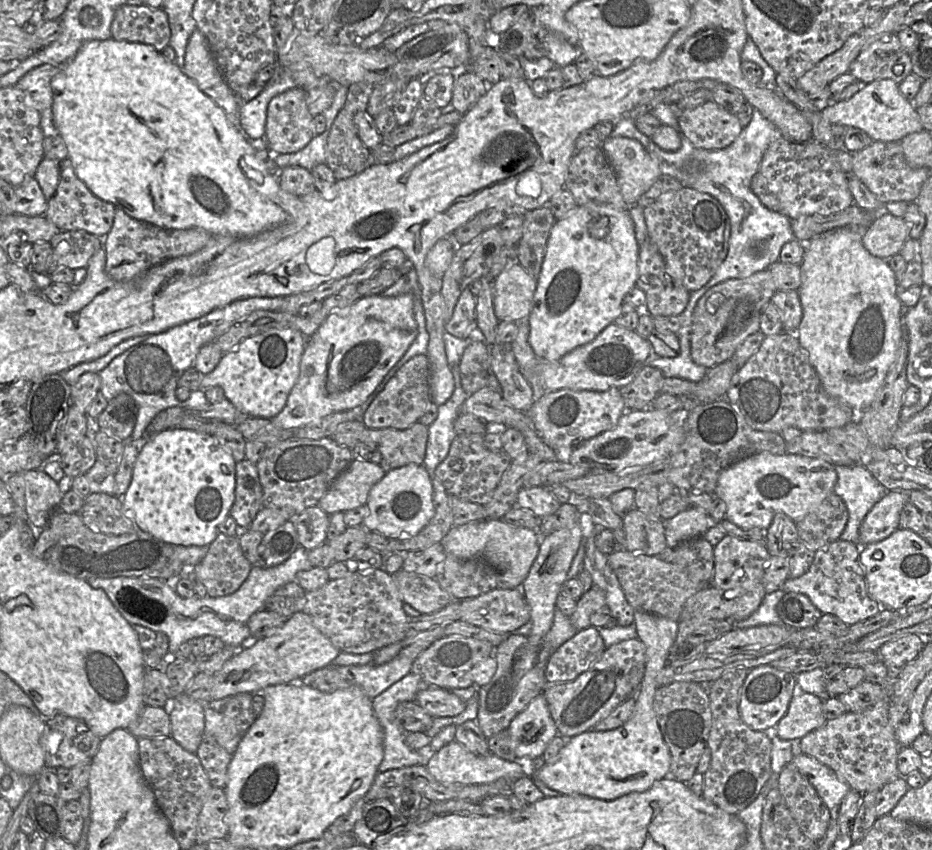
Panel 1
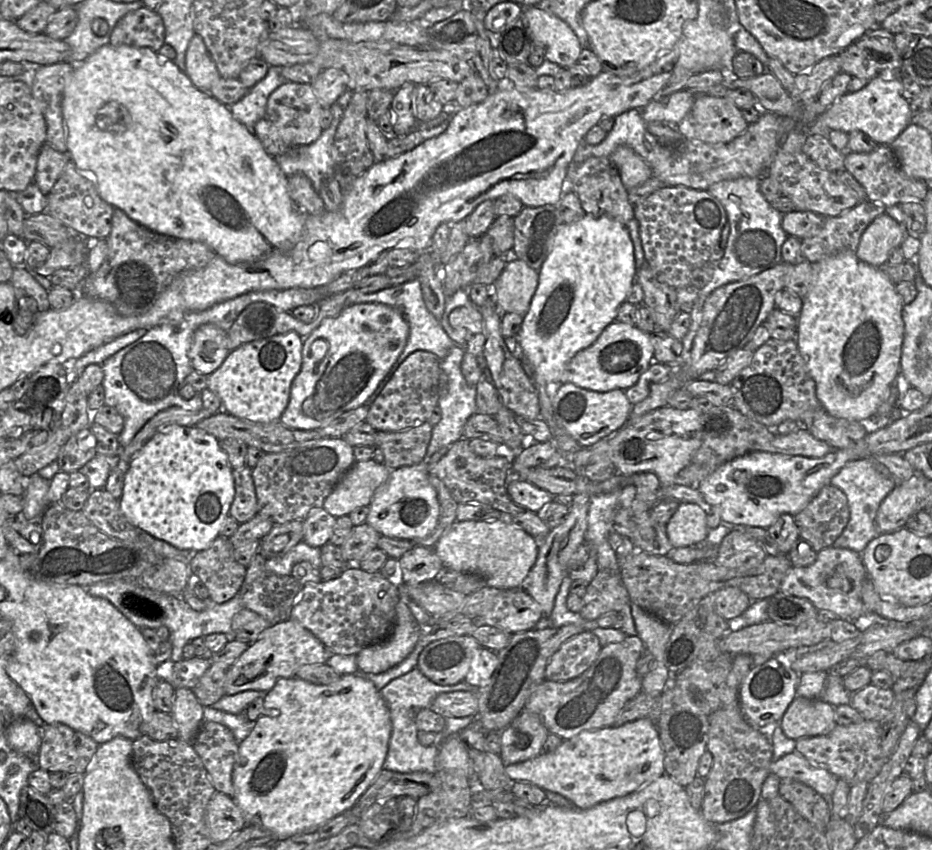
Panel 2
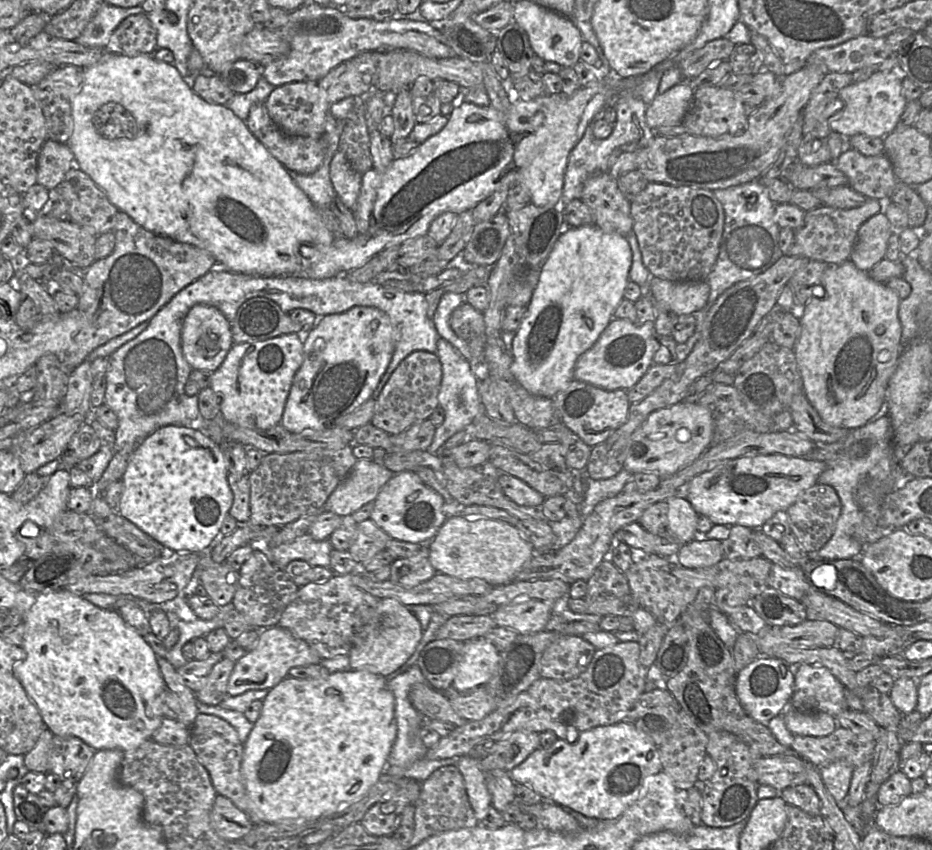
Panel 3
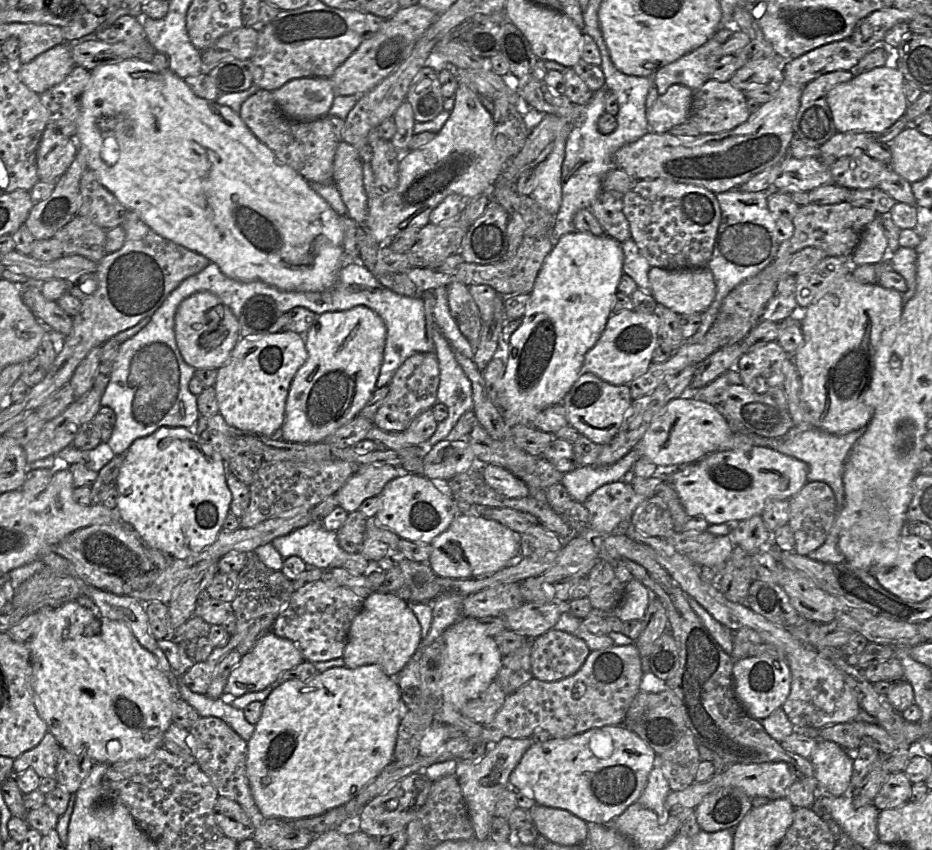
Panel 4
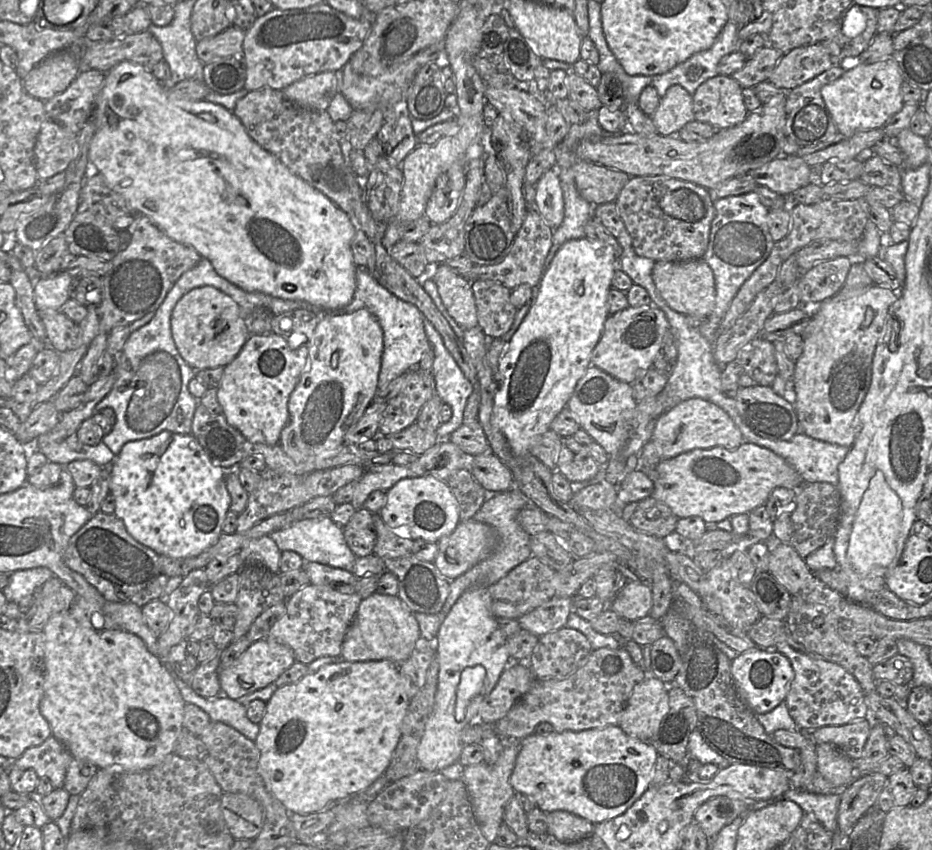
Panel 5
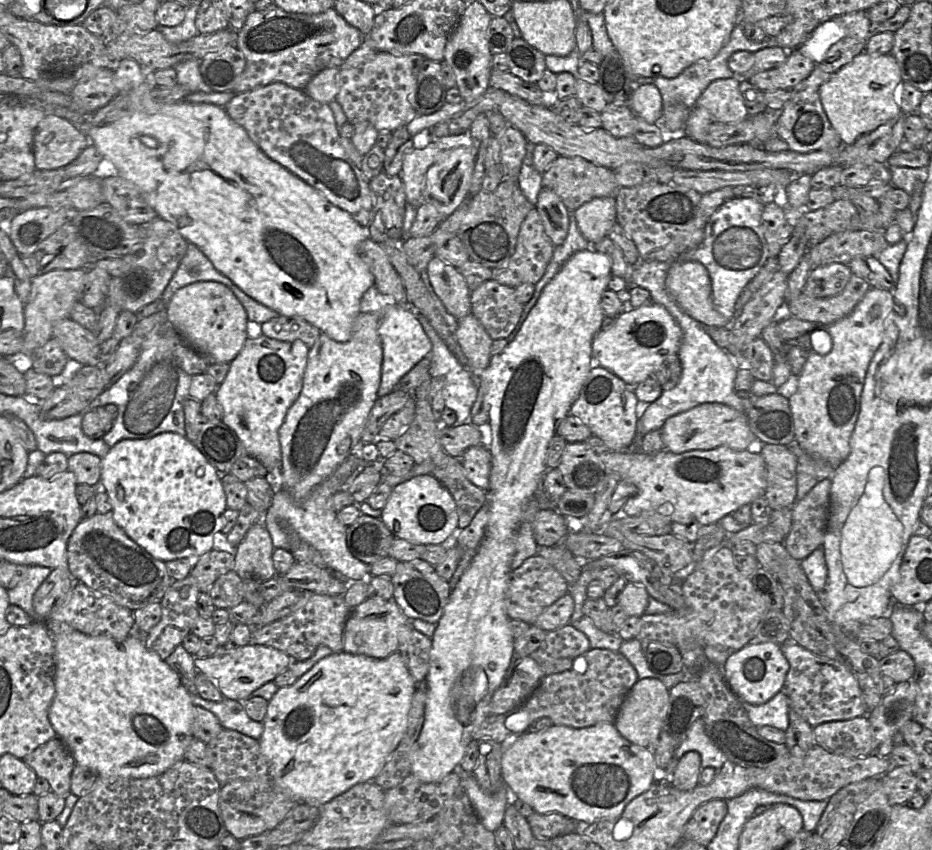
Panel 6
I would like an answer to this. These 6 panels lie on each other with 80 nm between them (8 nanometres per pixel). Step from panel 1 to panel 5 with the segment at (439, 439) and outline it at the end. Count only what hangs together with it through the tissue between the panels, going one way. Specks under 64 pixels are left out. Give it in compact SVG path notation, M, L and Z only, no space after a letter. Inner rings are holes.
M424 316L423 325L434 354L431 372L435 382L435 394L452 411L451 419L439 425L436 430L439 440L447 440L452 432L463 425L464 409L474 387L446 349L440 334Z

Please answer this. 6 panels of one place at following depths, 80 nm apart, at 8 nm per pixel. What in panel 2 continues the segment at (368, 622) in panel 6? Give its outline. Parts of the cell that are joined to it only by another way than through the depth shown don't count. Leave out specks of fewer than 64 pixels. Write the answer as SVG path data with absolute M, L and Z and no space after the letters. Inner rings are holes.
M399 601L395 611L395 624L390 635L365 647L356 655L358 671L371 674L386 672L414 650L422 627L404 602Z

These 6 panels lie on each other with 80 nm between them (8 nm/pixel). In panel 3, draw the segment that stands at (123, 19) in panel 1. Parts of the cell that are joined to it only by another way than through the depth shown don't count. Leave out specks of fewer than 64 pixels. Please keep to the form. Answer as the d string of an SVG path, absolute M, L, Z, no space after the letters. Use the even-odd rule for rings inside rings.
M146 13L128 16L113 31L105 49L125 56L154 56L157 49L157 31Z

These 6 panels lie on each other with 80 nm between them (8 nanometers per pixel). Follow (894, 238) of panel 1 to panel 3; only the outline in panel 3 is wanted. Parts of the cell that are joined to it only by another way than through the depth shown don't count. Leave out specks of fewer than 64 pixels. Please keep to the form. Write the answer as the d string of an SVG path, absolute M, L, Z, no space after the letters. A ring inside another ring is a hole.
M879 212L861 225L849 260L868 272L886 258L888 241L894 227L884 212Z

